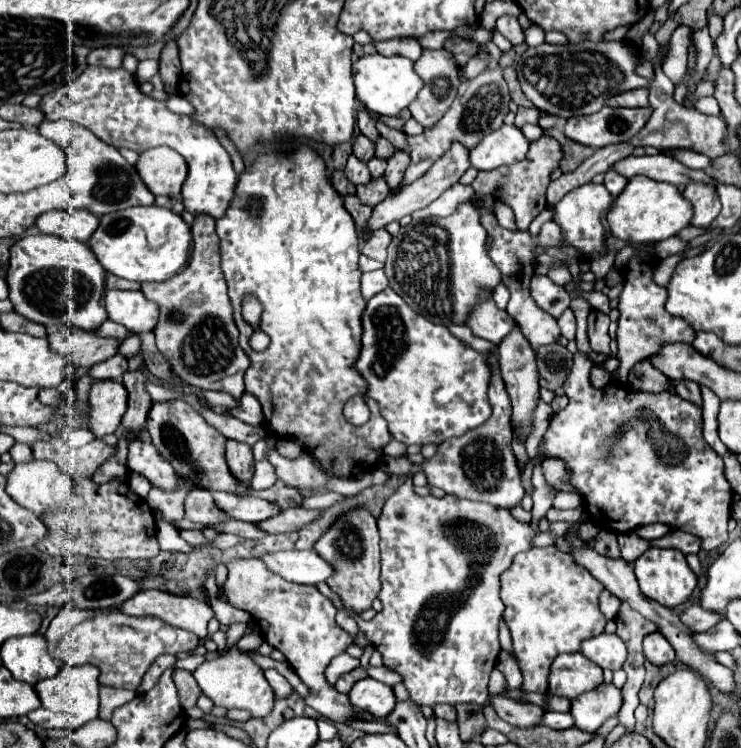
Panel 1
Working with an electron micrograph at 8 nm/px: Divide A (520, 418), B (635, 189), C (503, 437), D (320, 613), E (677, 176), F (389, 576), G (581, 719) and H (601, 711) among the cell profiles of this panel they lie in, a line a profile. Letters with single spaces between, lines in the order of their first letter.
A
B
C
D
E
F
G H

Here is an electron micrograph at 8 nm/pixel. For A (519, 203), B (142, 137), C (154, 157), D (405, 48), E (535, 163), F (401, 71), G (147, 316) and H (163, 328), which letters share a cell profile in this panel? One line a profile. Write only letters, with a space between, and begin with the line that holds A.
A E
B
C
D
F
G
H

